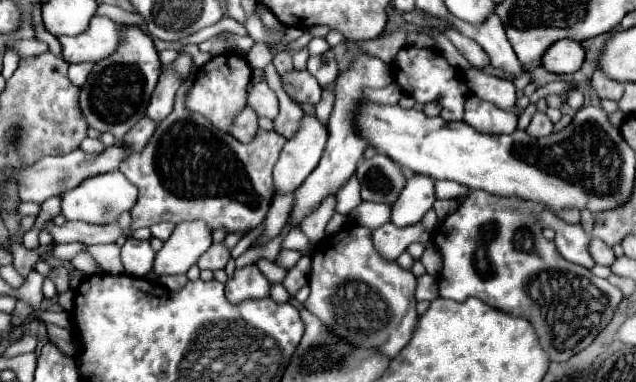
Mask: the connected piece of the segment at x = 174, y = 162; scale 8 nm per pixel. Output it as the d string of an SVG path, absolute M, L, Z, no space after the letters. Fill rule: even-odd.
M182 80L178 92L174 110L168 118L164 118L150 142L144 146L142 152L128 154L120 170L122 174L138 186L138 200L132 208L132 224L130 232L138 228L150 228L158 222L186 222L186 220L206 220L210 230L214 228L226 228L228 232L250 232L256 228L268 214L272 198L274 198L274 180L272 180L272 168L280 156L280 150L286 142L284 136L278 132L258 130L252 142L242 144L234 136L218 130L208 118L202 114L190 112L186 108L186 96L192 88L190 80Z

